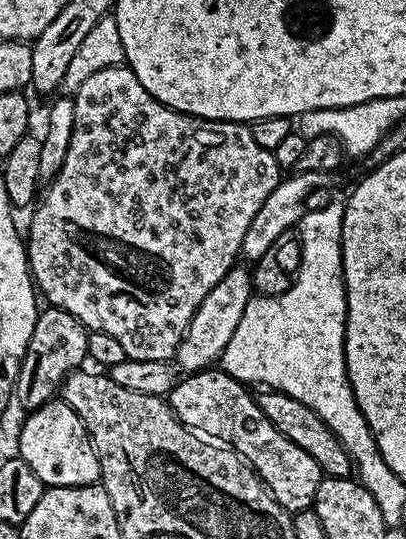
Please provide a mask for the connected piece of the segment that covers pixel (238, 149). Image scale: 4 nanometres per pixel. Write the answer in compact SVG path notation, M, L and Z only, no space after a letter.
M128 65L109 67L100 69L100 73L92 73L92 77L88 77L88 81L84 81L84 85L80 85L78 90L73 92L72 98L75 105L75 123L72 125L67 156L64 157L63 167L45 188L40 202L33 208L35 211L30 219L30 239L28 235L25 240L31 276L41 298L49 306L72 313L82 322L82 326L90 331L103 331L108 333L108 337L116 337L128 359L173 360L182 334L188 329L196 309L214 286L228 274L231 267L235 266L242 249L244 233L248 233L248 225L252 225L252 217L260 213L260 205L268 201L268 193L272 193L272 189L276 189L280 182L278 162L273 151L256 145L256 137L252 137L246 123L198 119L195 115L173 111L171 107L164 106L159 99L152 97L152 93L148 93L144 85L140 85L136 73Z

